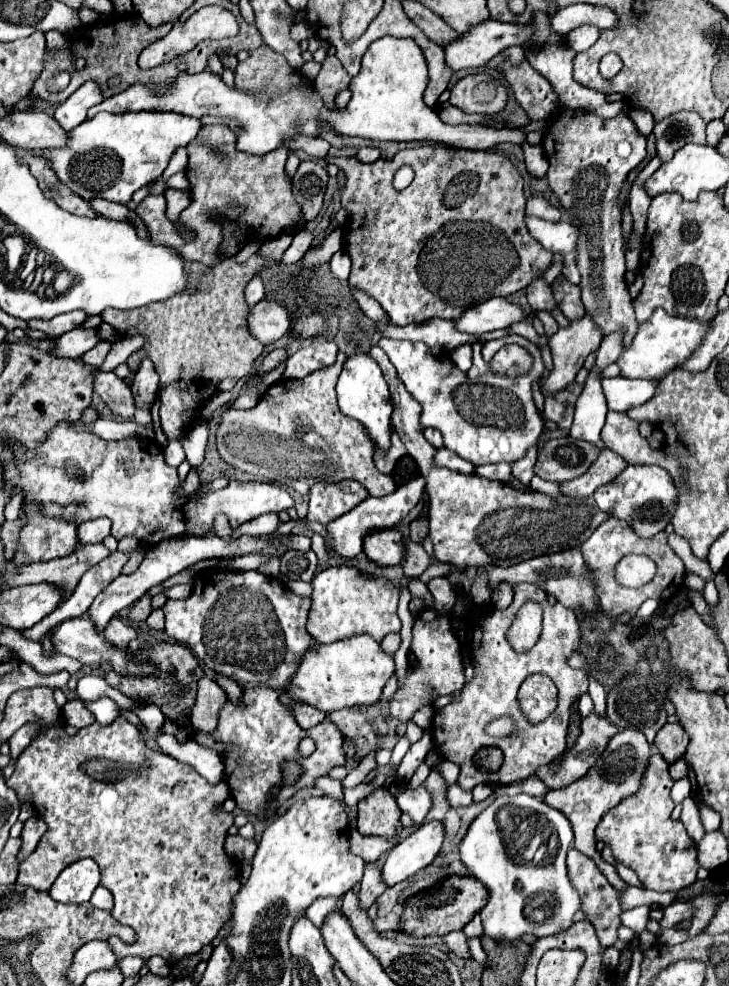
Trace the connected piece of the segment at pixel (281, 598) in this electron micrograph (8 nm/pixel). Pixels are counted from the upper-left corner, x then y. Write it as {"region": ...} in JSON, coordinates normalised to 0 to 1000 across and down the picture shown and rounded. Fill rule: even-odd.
{"region":[[[272,579],[263,589],[261,605],[252,610],[228,610],[222,620],[228,624],[228,642],[263,658],[263,662],[285,678],[313,685],[329,697],[365,695],[387,699],[409,678],[428,646],[420,642],[420,626],[428,614],[425,605],[409,605],[381,587],[354,579]]]}

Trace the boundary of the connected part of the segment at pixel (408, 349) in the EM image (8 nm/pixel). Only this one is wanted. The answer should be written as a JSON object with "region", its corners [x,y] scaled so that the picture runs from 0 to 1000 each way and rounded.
{"region":[[[694,340],[667,346],[661,356],[664,366],[672,366],[691,350],[713,350],[730,360],[730,372],[711,382],[689,382],[672,376],[653,382],[653,390],[620,368],[617,360],[606,358],[601,352],[584,352],[579,346],[565,348],[538,344],[521,344],[516,350],[532,360],[560,399],[579,411],[579,435],[601,435],[609,443],[609,453],[634,466],[650,472],[713,466],[727,451],[738,449],[746,429],[733,411],[730,388],[743,380],[746,368],[741,354],[724,344]]]}

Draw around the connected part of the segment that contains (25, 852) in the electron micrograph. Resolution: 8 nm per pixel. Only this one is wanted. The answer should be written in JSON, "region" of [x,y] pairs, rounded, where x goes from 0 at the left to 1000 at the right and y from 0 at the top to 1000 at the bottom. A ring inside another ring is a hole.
{"region":[[[41,829],[33,835],[33,843],[30,843],[30,863],[25,867],[25,873],[33,873],[47,863],[47,859],[55,853],[55,849],[60,847],[60,843],[63,843],[63,835],[55,829]]]}

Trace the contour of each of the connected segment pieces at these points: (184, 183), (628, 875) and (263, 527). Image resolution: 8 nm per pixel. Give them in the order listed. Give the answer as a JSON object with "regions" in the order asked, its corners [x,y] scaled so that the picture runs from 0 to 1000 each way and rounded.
{"regions":[[[[244,174],[229,184],[230,189],[250,194],[261,194],[261,188],[252,174]]],[[[845,875],[842,877],[845,879],[845,885],[861,896],[861,898],[872,898],[872,900],[881,900],[881,896],[878,896],[878,891],[872,889],[872,885],[870,883],[864,883],[864,881],[859,881],[853,875]]],[[[365,520],[354,526],[348,526],[348,528],[340,528],[329,534],[324,534],[313,547],[324,547],[324,545],[332,545],[332,543],[368,543],[381,534],[381,530],[384,530],[381,520]]]]}

